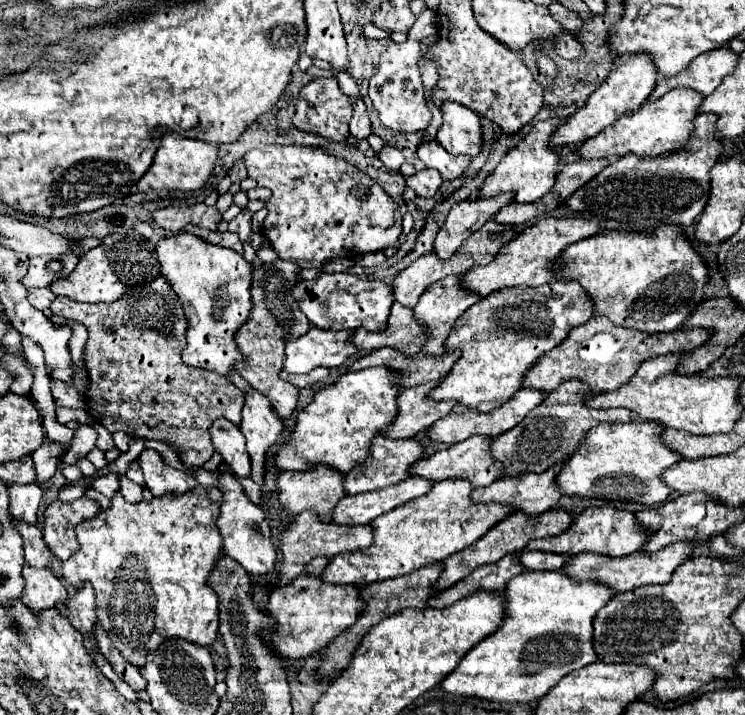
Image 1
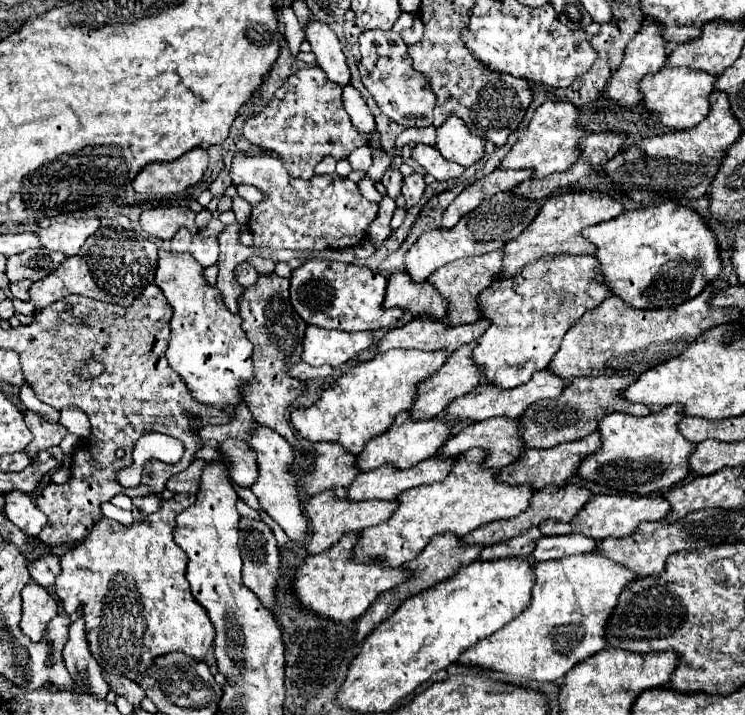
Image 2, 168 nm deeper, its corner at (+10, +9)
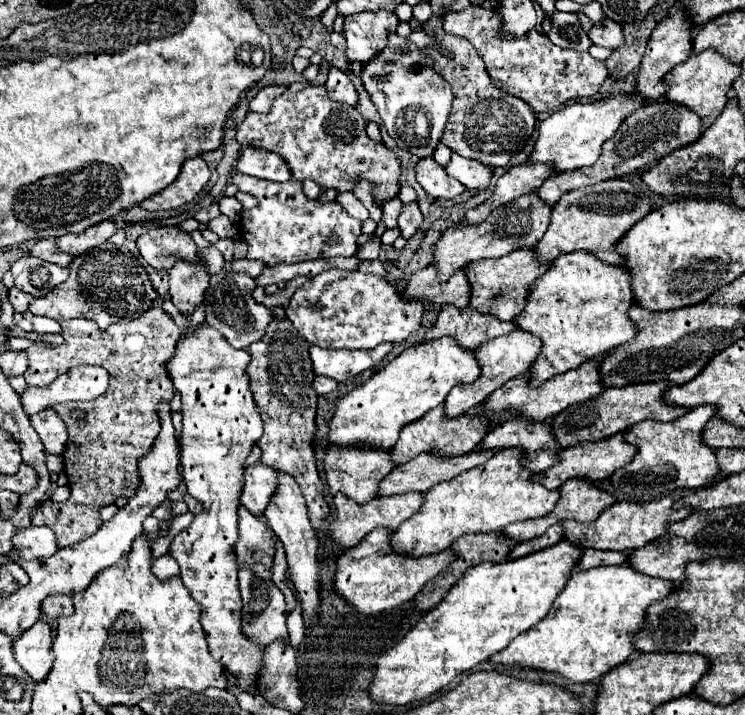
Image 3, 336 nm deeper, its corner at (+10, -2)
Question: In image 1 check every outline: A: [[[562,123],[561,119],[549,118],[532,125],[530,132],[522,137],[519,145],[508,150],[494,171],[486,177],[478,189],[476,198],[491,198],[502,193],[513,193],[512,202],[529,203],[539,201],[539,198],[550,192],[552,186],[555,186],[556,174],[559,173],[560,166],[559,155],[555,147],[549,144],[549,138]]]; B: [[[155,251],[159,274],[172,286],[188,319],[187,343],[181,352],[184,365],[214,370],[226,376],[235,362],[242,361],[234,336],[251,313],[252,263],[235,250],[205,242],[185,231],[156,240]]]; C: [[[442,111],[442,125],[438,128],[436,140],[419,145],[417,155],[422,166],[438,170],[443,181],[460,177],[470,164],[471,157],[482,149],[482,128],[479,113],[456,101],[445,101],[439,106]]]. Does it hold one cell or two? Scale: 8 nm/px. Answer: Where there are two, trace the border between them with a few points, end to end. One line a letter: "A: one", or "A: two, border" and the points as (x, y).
A: one
B: one
C: two, border (436, 139), (450, 153), (464, 154), (470, 157)

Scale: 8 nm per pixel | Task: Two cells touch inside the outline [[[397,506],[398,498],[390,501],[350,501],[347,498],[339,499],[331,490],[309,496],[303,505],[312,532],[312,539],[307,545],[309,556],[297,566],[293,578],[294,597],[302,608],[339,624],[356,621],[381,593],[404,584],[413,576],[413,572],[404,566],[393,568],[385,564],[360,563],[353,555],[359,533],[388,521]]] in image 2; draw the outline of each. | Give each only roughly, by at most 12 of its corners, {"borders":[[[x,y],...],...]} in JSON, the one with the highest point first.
{"borders":[[[331,490],[303,505],[309,556],[392,517],[398,498],[350,501]],[[359,534],[297,566],[293,592],[307,612],[357,620],[381,593],[413,576],[360,563]]]}

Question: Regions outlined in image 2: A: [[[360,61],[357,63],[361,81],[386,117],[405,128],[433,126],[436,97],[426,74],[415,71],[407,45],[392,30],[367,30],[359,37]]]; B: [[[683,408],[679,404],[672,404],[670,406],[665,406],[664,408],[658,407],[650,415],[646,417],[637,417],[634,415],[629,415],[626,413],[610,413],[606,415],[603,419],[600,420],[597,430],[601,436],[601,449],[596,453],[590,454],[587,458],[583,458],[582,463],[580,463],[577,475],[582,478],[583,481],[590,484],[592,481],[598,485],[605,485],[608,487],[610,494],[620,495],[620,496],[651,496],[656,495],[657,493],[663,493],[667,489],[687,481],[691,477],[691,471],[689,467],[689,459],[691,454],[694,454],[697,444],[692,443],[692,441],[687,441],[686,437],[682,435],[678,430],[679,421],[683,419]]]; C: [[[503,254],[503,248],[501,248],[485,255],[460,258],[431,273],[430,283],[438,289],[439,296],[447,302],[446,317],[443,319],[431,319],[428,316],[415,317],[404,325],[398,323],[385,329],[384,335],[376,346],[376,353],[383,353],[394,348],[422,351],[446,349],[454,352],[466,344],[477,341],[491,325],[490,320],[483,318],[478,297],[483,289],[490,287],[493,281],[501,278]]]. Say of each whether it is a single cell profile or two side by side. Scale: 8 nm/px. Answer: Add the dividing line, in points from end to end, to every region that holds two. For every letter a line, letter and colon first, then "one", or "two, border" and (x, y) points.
A: one
B: one
C: two, border (483, 318), (469, 323), (458, 324), (455, 327), (450, 327), (442, 321), (443, 319)

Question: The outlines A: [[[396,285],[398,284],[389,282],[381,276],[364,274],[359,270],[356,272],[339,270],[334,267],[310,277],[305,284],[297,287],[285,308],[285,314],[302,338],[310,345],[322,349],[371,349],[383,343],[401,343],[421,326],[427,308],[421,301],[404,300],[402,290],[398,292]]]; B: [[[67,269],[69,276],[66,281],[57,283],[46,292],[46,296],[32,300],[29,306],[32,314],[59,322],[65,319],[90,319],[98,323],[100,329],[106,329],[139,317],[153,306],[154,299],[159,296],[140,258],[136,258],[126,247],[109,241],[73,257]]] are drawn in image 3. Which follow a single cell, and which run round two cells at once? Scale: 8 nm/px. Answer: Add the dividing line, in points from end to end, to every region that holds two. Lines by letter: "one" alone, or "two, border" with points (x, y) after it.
A: one
B: one

